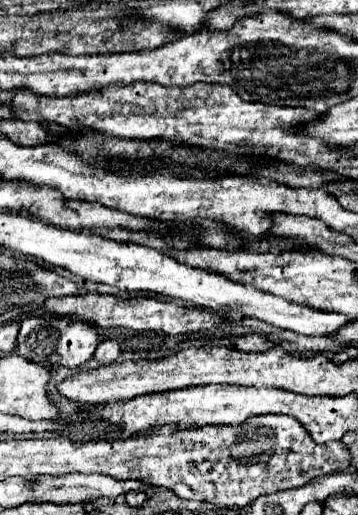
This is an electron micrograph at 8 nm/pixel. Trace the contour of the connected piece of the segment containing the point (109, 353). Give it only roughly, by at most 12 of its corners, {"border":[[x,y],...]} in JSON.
{"border":[[103,340],[95,360],[111,364],[119,358],[119,344]]}

